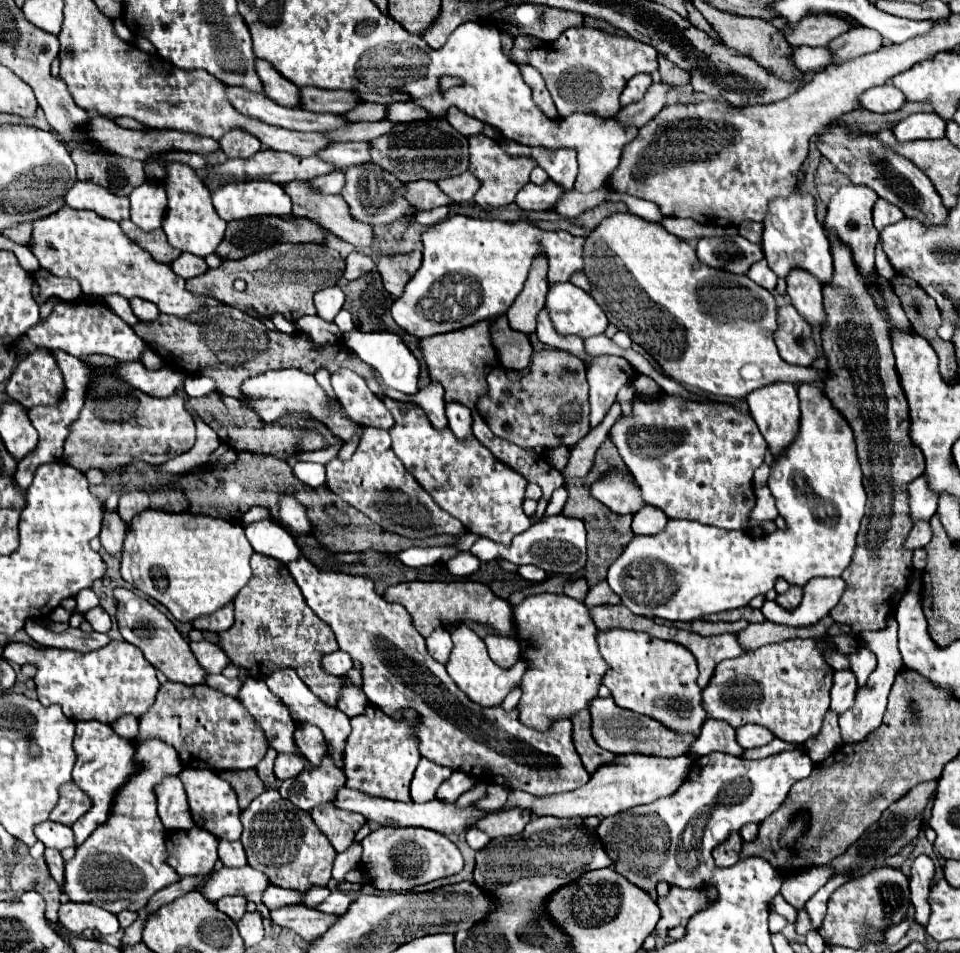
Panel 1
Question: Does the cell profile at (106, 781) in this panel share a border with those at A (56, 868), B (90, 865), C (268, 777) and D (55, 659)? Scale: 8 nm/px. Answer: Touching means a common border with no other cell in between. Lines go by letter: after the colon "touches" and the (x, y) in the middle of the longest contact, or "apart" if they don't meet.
A: apart
B: touches (116, 796)
C: apart
D: touches (95, 720)

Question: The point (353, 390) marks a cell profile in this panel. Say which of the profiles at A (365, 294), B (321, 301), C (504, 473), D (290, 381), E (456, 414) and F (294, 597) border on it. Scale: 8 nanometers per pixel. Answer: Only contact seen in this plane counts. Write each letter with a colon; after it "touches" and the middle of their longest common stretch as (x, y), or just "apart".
A: apart
B: apart
C: touches (391, 414)
D: touches (348, 416)
E: apart
F: apart

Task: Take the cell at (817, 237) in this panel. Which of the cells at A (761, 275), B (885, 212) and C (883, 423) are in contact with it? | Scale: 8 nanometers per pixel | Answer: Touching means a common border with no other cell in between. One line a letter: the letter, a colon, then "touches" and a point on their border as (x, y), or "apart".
A: touches (771, 268)
B: apart
C: touches (832, 261)

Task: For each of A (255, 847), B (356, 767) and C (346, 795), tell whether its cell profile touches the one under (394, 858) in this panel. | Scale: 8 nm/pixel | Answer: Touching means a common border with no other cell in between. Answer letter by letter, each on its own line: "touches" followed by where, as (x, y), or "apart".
A: apart
B: apart
C: touches (417, 826)

